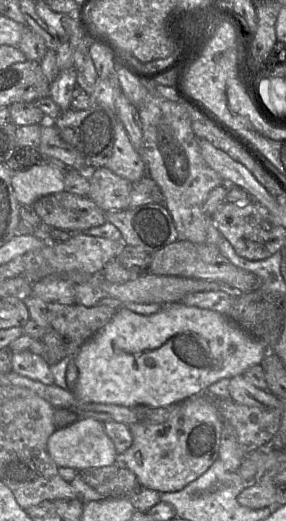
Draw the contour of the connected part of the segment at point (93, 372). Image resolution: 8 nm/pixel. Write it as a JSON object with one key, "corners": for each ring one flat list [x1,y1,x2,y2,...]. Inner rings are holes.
{"corners":[[176,302,163,304,159,312,145,316,121,307,103,328,81,345,72,358,78,368,78,380,72,392,79,401,87,403,128,408,177,405,205,392,207,387,223,378,243,375,252,366,261,365,269,351,270,347,265,343,249,336,229,317,217,311]]}

